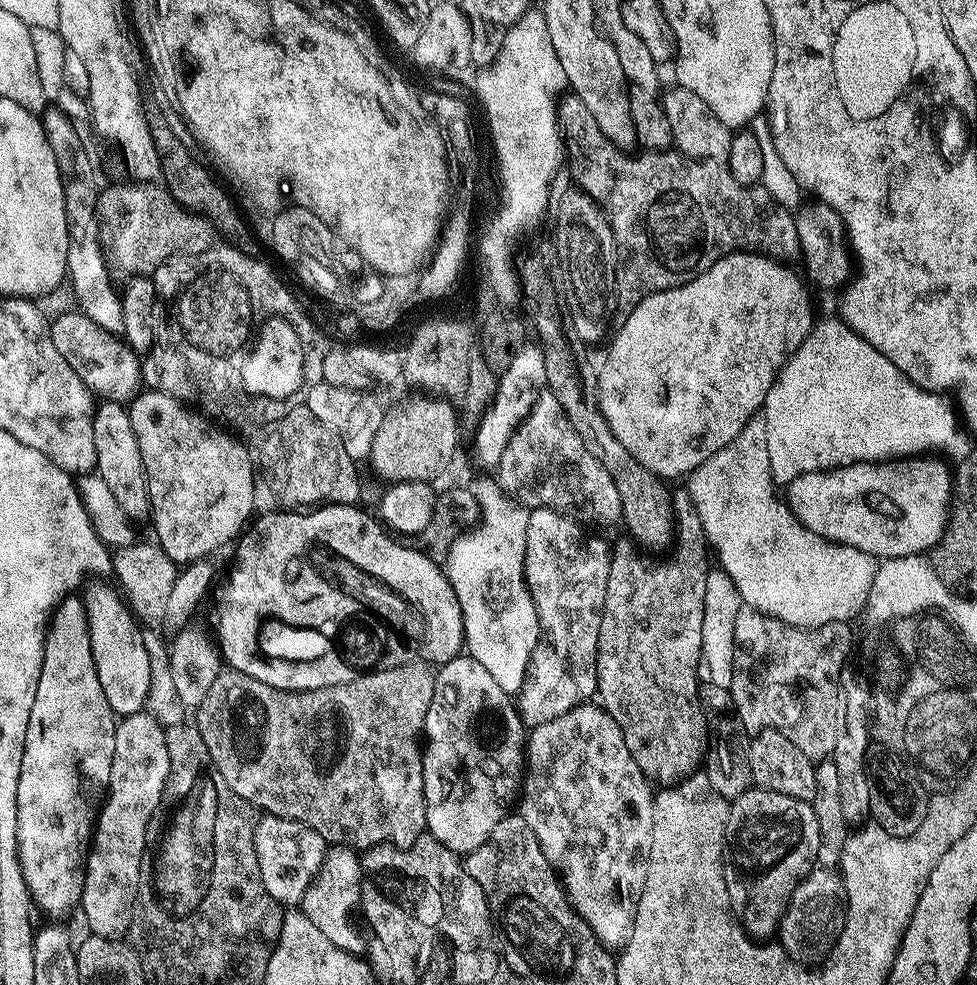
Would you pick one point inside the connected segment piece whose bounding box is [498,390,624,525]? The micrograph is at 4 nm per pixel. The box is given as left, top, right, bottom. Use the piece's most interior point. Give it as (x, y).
(545, 463)

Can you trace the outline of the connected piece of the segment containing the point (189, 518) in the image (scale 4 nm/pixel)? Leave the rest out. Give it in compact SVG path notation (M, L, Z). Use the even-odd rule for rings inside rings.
M141 391L127 405L127 410L134 438L138 438L138 454L142 454L142 466L148 479L150 525L156 531L154 540L159 548L175 565L187 566L193 560L211 557L211 552L218 551L232 539L235 541L249 523L248 515L256 500L256 484L252 481L254 460L253 457L252 460L248 457L247 450L232 437L235 435L217 426L199 411L193 410L183 400L175 400L165 392Z

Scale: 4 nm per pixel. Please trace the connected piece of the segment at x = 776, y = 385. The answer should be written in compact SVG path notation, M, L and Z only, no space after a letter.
M839 322L832 324L813 323L812 331L800 343L798 350L789 356L780 373L777 374L775 382L770 386L770 390L764 399L762 415L766 424L766 446L770 450L770 466L772 467L772 479L777 485L786 486L791 483L795 476L800 476L803 472L827 472L830 468L842 468L845 464L870 464L873 462L883 462L886 460L898 460L901 458L916 458L921 454L928 454L931 448L944 448L947 444L952 444L956 440L956 426L952 418L952 412L943 404L941 397L935 392L928 392L926 389L915 384L910 378L906 378L866 338L862 338L854 331L840 325Z

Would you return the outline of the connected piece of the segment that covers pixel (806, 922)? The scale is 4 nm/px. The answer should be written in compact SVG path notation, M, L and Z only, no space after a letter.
M813 867L812 873L802 881L788 899L788 909L780 920L778 943L786 950L788 957L801 966L820 966L832 955L832 948L844 929L846 915L846 885L839 875L831 868Z

